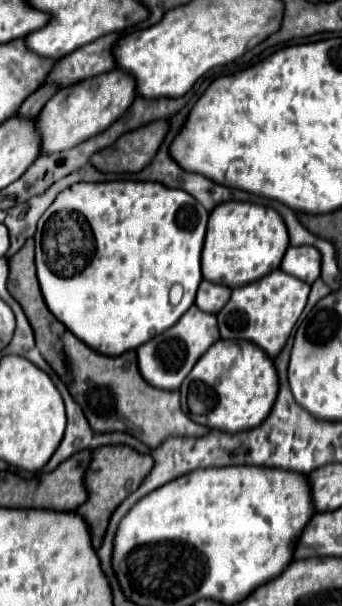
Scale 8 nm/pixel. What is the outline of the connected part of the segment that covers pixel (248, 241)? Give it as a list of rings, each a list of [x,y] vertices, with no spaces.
[[[227,201],[211,211],[201,255],[201,271],[203,277],[211,283],[219,283],[231,289],[241,287],[259,281],[261,277],[277,269],[287,247],[287,229],[281,215],[275,209],[255,203]]]

